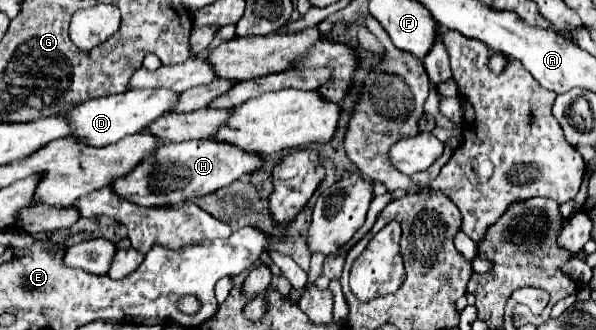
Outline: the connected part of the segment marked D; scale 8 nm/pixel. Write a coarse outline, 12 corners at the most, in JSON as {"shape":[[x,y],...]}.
{"shape":[[137,88],[69,110],[75,138],[107,146],[143,132],[181,94]]}

